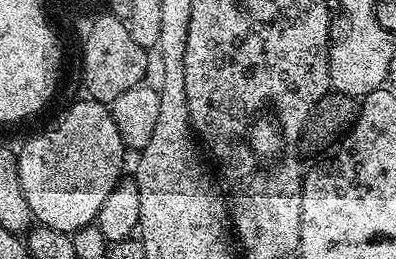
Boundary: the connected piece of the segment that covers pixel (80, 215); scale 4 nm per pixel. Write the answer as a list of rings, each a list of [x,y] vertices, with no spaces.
[[[84,101],[75,103],[58,120],[54,130],[45,130],[27,139],[25,147],[16,151],[19,181],[23,183],[23,196],[27,196],[27,204],[31,204],[34,219],[40,225],[55,228],[70,236],[79,228],[96,223],[99,208],[103,208],[103,202],[107,196],[111,196],[111,190],[123,177],[121,169],[127,157],[119,128],[115,128],[112,109],[103,102]]]

